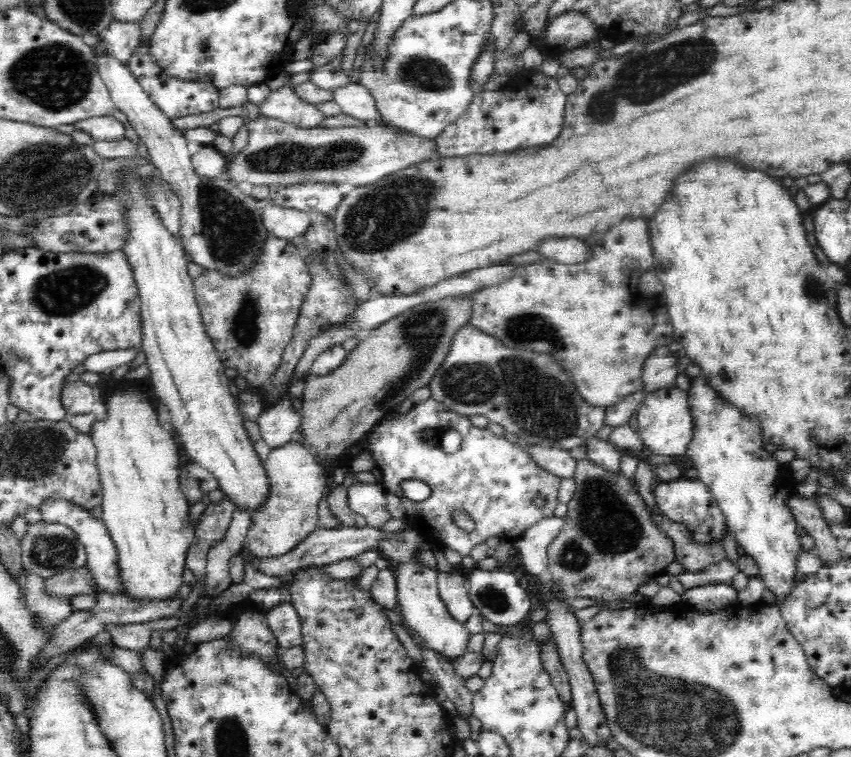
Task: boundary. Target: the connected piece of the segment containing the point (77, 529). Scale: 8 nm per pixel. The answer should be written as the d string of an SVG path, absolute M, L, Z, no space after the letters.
M46 499L41 507L42 519L46 524L62 524L70 528L80 544L85 548L87 556L87 570L91 572L91 576L98 585L98 589L114 594L122 594L122 585L120 577L118 577L118 563L116 563L116 549L110 534L107 532L102 520L94 518L88 510L78 507L73 503L68 503L62 499Z

